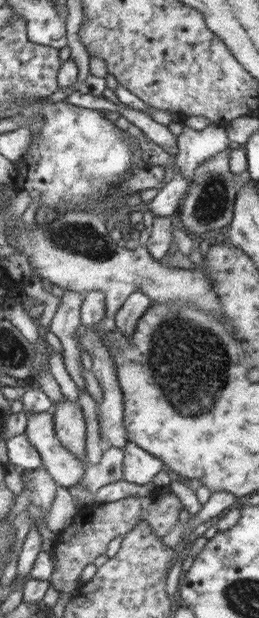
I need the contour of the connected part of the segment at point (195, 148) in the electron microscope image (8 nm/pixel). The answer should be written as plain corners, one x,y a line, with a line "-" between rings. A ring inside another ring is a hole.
182,118
180,120
183,127
181,129
181,132
175,137
176,158
174,159
174,164
178,167
177,173
179,173
181,177
185,178
185,181
187,181
187,185
189,186
193,179
194,169
200,163
203,163
203,161
208,159
208,157
213,157
214,155
217,155
220,151
225,150
227,148
227,143
229,143
229,140
227,140
227,137
225,136
224,127
222,126
212,123
210,127
202,129
201,131
195,131
193,128
185,125
185,123
182,122

